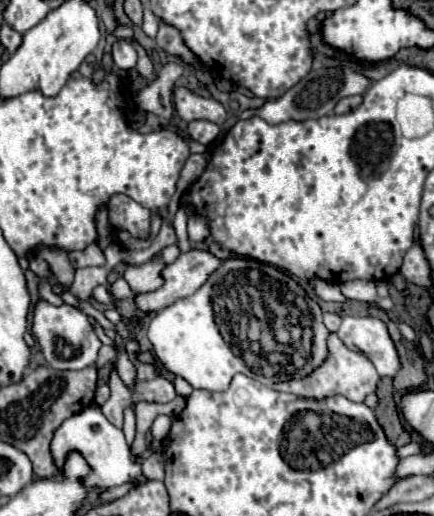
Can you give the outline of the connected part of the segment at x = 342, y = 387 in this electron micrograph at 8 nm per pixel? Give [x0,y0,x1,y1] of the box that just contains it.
[280,334,380,402]

